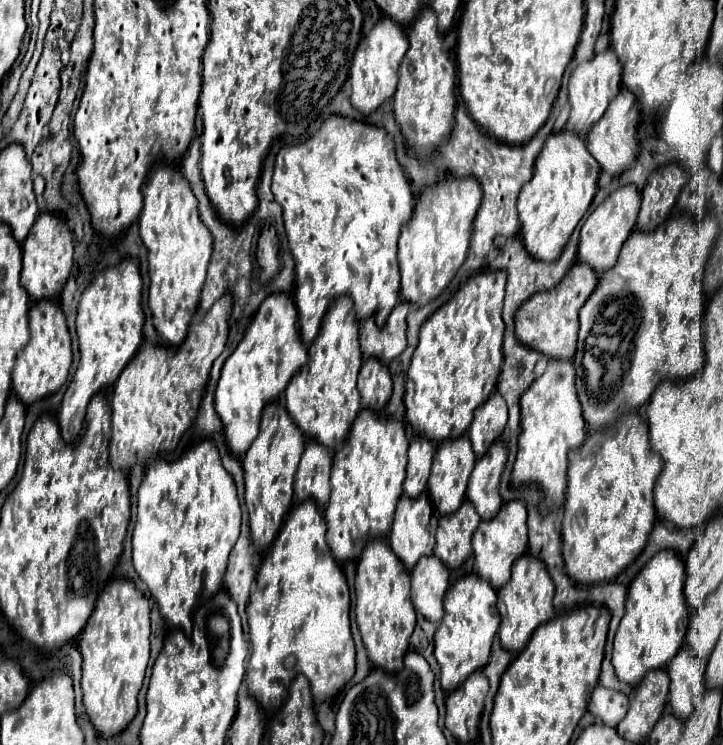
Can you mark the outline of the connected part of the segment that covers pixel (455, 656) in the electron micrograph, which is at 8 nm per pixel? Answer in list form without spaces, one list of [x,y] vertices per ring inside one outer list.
[[[468,575],[456,581],[444,597],[444,617],[434,635],[434,655],[440,663],[440,685],[444,691],[454,691],[468,675],[480,671],[490,661],[492,641],[500,625],[496,613],[496,589],[478,575]]]

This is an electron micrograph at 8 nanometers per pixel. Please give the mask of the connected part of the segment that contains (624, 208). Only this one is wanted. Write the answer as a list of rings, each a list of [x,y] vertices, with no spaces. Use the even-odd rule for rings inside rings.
[[[624,185],[618,191],[614,191],[602,205],[598,205],[590,217],[586,219],[582,231],[580,231],[580,247],[578,247],[578,261],[594,269],[596,273],[608,271],[616,259],[618,253],[628,239],[628,235],[634,229],[636,217],[640,211],[640,193],[634,185]]]

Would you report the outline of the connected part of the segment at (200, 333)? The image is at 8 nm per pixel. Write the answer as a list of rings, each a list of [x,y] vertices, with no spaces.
[[[224,295],[216,305],[204,315],[204,319],[196,325],[190,325],[188,337],[180,347],[142,347],[134,359],[124,367],[110,397],[111,434],[110,434],[110,463],[114,469],[130,469],[136,463],[146,461],[152,453],[158,451],[174,451],[180,437],[196,419],[204,387],[210,377],[212,363],[222,353],[228,339],[228,317],[230,317],[232,297]]]

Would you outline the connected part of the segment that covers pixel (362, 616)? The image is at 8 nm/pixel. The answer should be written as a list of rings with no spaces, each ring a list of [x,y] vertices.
[[[384,539],[372,541],[364,549],[364,557],[356,569],[356,621],[374,667],[386,673],[404,669],[404,655],[410,645],[410,635],[416,625],[416,611],[410,601],[410,575],[402,569],[398,557]]]

